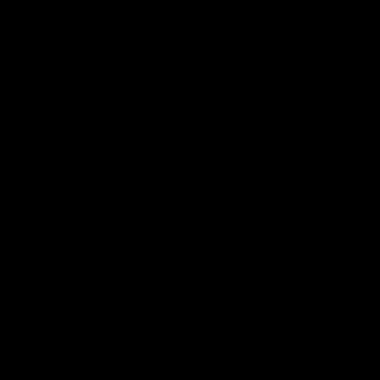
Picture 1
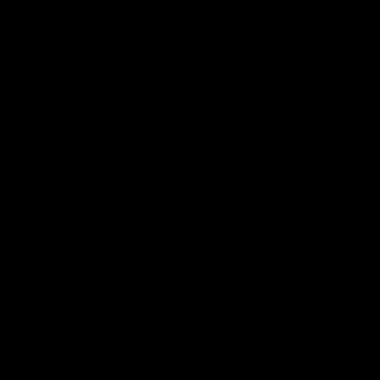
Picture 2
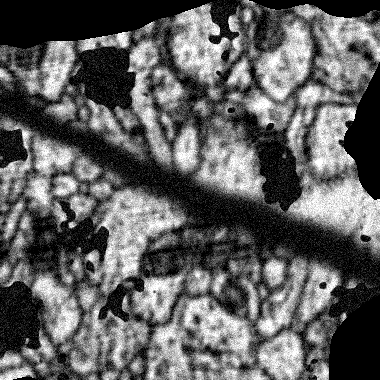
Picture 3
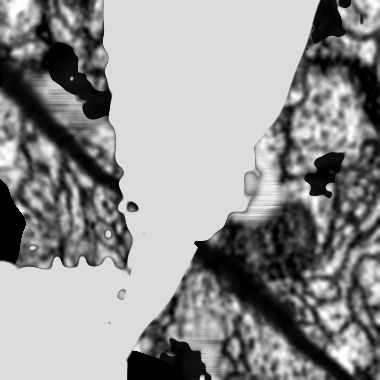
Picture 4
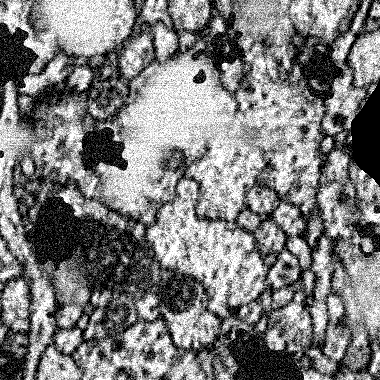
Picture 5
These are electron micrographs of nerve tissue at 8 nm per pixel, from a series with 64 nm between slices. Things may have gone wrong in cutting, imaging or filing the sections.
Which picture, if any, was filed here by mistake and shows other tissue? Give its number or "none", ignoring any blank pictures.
none

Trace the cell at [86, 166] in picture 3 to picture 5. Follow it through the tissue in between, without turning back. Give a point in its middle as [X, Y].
[261, 200]

